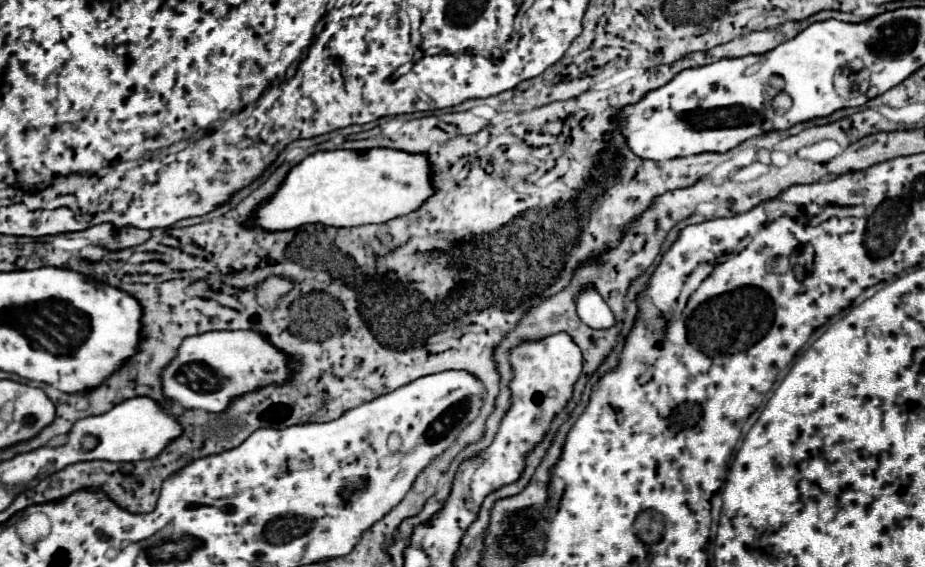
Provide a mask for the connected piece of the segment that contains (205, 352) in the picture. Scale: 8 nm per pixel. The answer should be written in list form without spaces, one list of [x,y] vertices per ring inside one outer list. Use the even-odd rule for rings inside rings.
[[[208,331],[186,337],[178,349],[176,359],[162,373],[166,397],[176,399],[186,409],[204,409],[212,413],[224,411],[228,403],[240,395],[248,395],[272,383],[288,383],[288,379],[292,379],[292,359],[288,359],[288,353],[272,347],[272,343],[268,343],[268,339],[264,339],[264,335],[258,331]]]

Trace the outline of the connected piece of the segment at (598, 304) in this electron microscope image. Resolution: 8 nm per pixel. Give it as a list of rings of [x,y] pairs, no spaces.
[[[584,291],[576,299],[578,317],[592,329],[608,329],[616,323],[610,307],[602,301],[602,297],[596,291]]]

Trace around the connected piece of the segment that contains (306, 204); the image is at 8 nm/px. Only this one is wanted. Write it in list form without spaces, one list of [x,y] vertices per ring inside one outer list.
[[[370,149],[370,151],[320,151],[294,165],[284,183],[272,199],[260,205],[248,225],[258,225],[266,231],[296,229],[306,223],[324,223],[332,227],[356,227],[368,223],[386,223],[390,219],[416,211],[428,197],[436,193],[432,185],[432,169],[428,155],[406,153],[398,149]]]

